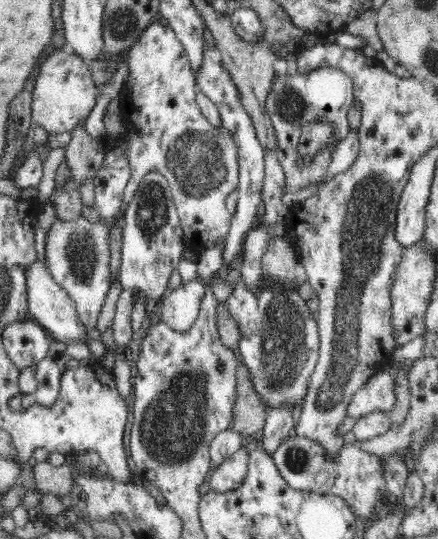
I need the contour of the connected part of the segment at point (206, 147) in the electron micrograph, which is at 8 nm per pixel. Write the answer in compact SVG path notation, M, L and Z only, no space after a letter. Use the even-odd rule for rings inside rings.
M157 20L149 24L125 55L129 76L121 92L120 114L127 123L127 128L121 136L108 136L106 146L113 149L122 148L129 162L130 178L123 190L123 209L131 202L140 180L145 175L161 173L171 185L187 250L203 252L223 240L231 228L232 217L227 212L227 200L231 192L239 192L238 145L235 144L234 137L229 136L223 124L212 125L199 109L194 98L196 76L192 72L182 42L169 25L163 26ZM134 126L137 132L131 133Z

